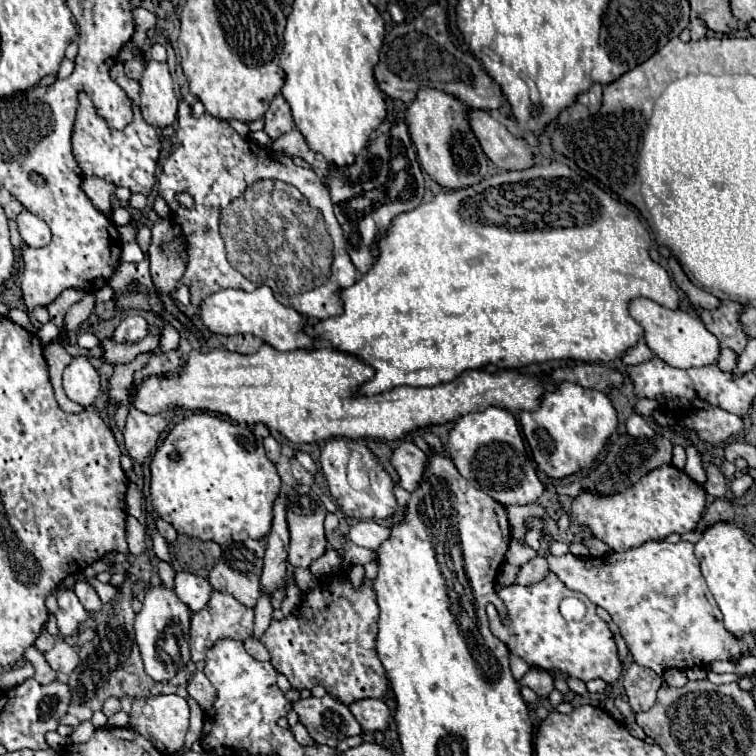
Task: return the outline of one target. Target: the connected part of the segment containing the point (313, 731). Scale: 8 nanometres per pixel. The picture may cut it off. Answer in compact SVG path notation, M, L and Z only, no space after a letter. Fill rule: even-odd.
M324 695L322 699L300 699L292 705L292 711L296 711L300 723L320 745L336 747L342 739L362 733L356 717L334 695Z

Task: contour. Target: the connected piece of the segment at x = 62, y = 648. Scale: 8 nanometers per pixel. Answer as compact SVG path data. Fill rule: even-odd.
M58 639L56 645L54 645L54 649L48 651L48 653L44 653L44 657L46 657L48 665L54 671L60 671L64 675L70 675L74 671L76 663L78 663L78 651L76 651L76 647L70 645L70 643L66 643L66 641L62 641L62 639Z

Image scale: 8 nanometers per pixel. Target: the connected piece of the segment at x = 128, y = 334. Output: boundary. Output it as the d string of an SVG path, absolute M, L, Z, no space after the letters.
M130 313L126 319L118 323L112 333L112 341L116 343L136 343L148 335L148 323L144 317Z

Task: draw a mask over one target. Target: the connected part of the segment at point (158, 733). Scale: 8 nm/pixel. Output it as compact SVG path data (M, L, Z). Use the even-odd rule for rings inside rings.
M158 695L146 701L136 701L130 713L130 729L150 739L154 747L166 755L172 755L184 747L184 737L188 733L188 721L190 721L190 709L188 709L186 699L182 699L180 695Z

